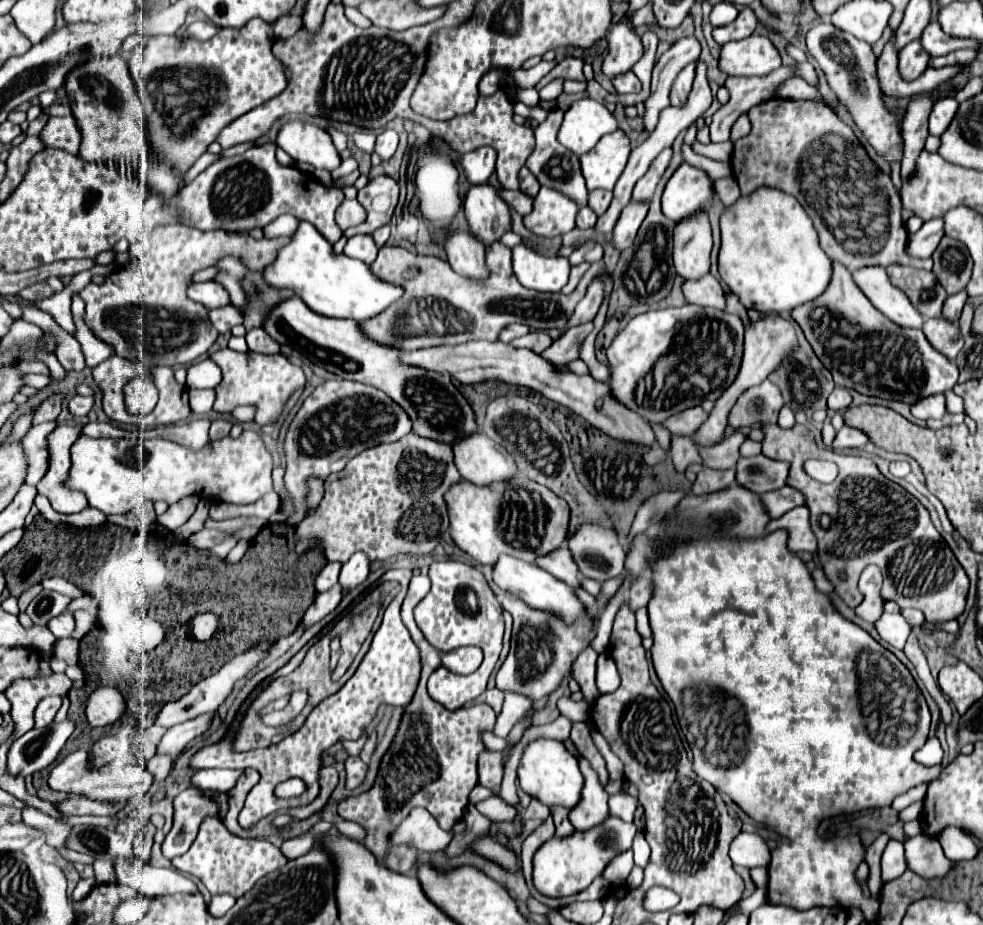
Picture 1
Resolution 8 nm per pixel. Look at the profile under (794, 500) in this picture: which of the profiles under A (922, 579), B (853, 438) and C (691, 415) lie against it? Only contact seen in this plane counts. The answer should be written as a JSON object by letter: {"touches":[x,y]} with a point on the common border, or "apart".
{"A":{"touches":[798,491]},"B":"apart","C":"apart"}

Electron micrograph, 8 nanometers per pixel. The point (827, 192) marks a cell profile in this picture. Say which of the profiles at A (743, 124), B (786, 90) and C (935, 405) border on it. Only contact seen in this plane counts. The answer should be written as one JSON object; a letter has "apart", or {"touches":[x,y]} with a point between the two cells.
{"A":{"touches":[748,132]},"B":{"touches":[798,99]},"C":"apart"}

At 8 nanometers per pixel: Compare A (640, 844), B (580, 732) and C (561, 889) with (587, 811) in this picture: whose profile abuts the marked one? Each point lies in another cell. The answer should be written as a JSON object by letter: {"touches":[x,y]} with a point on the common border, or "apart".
{"A":"apart","B":{"touches":[592,767]},"C":{"touches":[593,827]}}

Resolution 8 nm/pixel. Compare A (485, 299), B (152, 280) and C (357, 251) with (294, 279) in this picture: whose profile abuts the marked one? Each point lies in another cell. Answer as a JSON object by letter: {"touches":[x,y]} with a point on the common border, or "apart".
{"A":{"touches":[384,281]},"B":{"touches":[275,254]},"C":{"touches":[355,259]}}

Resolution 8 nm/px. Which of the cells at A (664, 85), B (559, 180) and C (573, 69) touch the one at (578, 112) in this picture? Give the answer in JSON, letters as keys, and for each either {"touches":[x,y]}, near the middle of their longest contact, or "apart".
{"A":"apart","B":{"touches":[561,143]},"C":"apart"}

